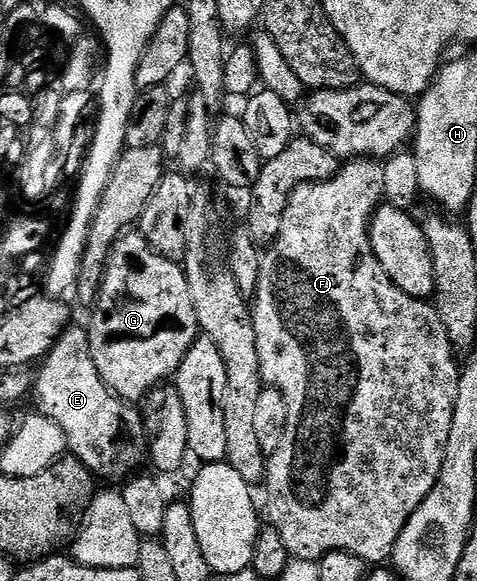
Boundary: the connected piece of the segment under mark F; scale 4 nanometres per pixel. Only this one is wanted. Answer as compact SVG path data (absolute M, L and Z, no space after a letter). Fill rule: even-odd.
M355 157L349 161L343 162L338 168L338 174L334 175L328 181L323 183L305 183L302 187L297 187L290 194L290 204L286 206L286 212L282 218L280 225L280 233L273 243L265 248L262 264L260 265L260 281L256 293L252 297L252 314L254 317L254 328L256 329L256 353L260 353L260 373L265 386L274 387L286 399L288 405L288 425L284 429L284 441L280 441L280 449L276 449L276 453L269 456L266 465L266 477L264 480L264 488L266 487L266 511L270 514L268 523L275 527L277 533L283 538L284 545L287 546L289 554L294 559L309 559L317 561L325 557L333 551L347 551L356 557L360 557L368 565L382 565L382 563L391 558L394 553L394 546L400 537L400 533L404 533L404 525L408 525L408 521L412 517L412 513L416 513L416 509L428 497L428 493L432 493L432 489L436 485L436 481L440 477L440 469L444 465L444 457L448 449L448 433L452 429L452 413L456 409L456 397L458 396L458 376L460 374L460 363L454 360L456 349L450 343L448 333L444 329L444 325L440 321L438 311L435 309L433 302L425 299L417 299L408 293L404 293L404 289L400 289L388 277L388 273L384 273L384 269L380 265L380 261L373 254L372 245L370 244L370 217L383 206L385 193L384 189L384 173L385 169L379 160L369 157Z

